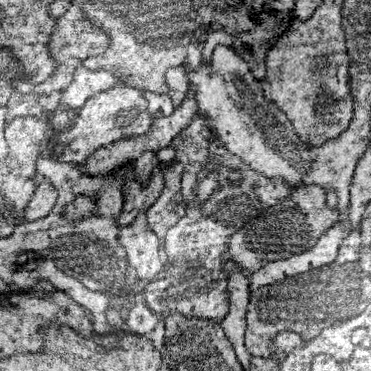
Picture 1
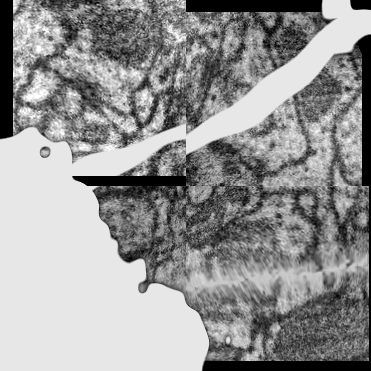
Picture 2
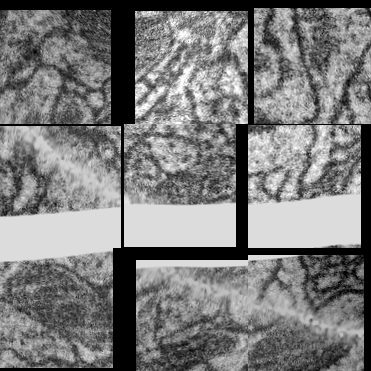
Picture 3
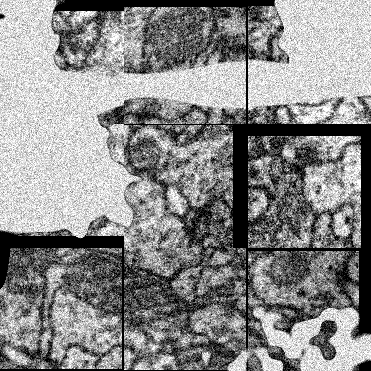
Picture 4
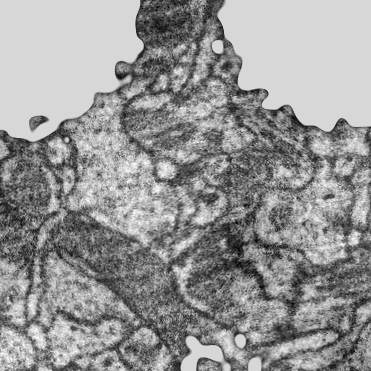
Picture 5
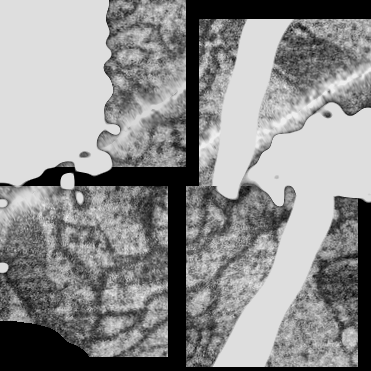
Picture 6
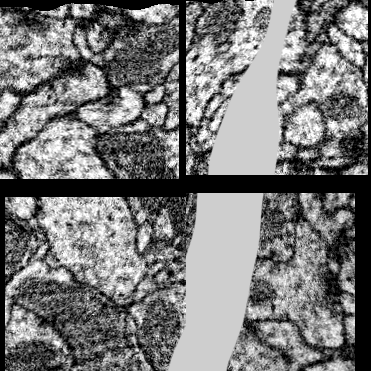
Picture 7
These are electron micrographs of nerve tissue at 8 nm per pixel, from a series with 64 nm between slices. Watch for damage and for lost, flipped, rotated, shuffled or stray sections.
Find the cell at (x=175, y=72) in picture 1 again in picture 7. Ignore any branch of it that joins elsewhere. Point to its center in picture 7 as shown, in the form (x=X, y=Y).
(x=156, y=114)

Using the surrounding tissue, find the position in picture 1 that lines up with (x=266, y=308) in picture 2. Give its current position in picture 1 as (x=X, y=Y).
(x=253, y=277)

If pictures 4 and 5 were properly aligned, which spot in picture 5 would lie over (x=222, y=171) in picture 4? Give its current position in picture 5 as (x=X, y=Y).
(x=213, y=123)

